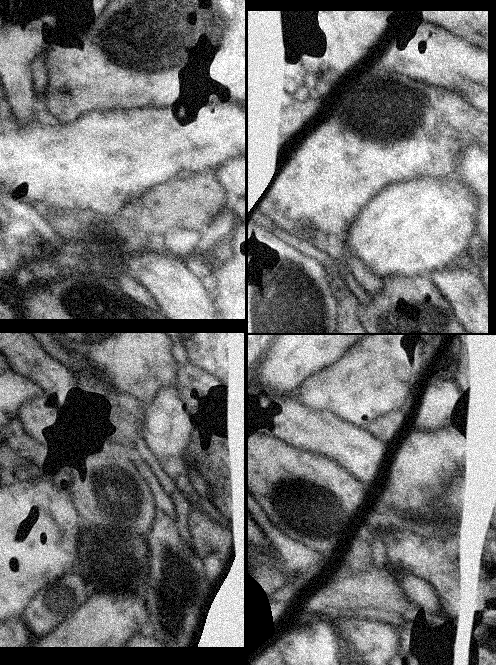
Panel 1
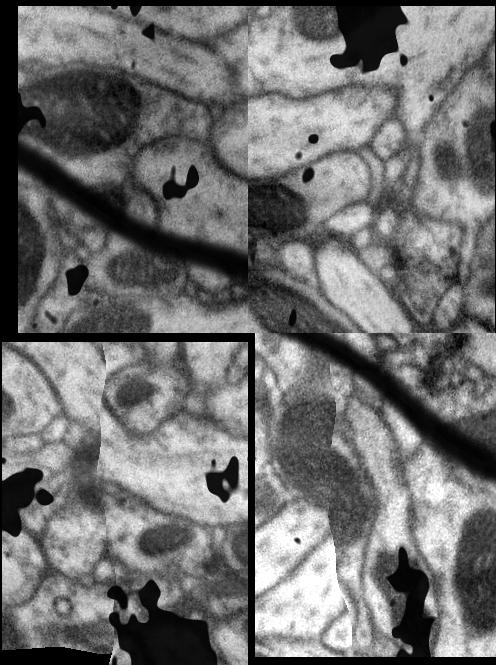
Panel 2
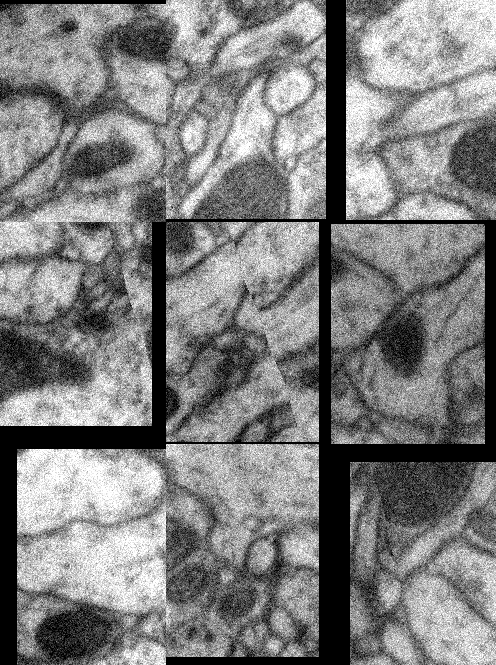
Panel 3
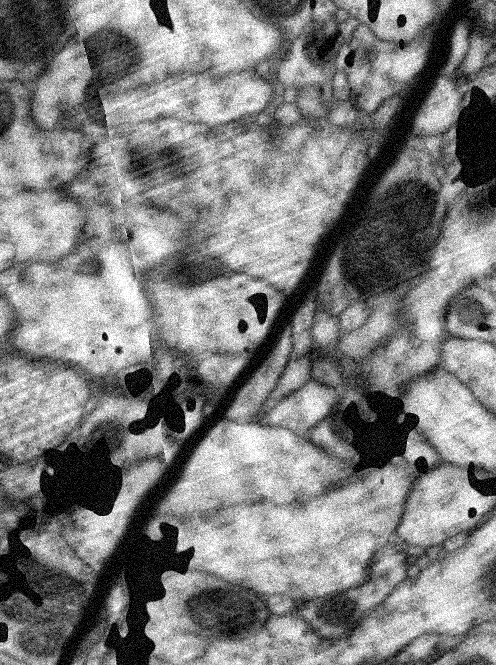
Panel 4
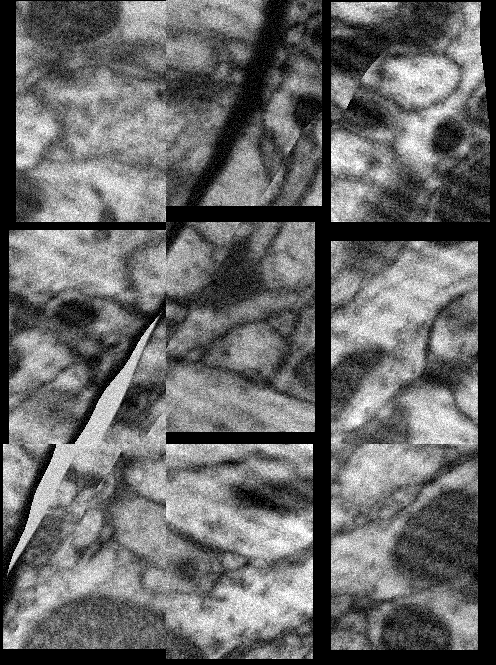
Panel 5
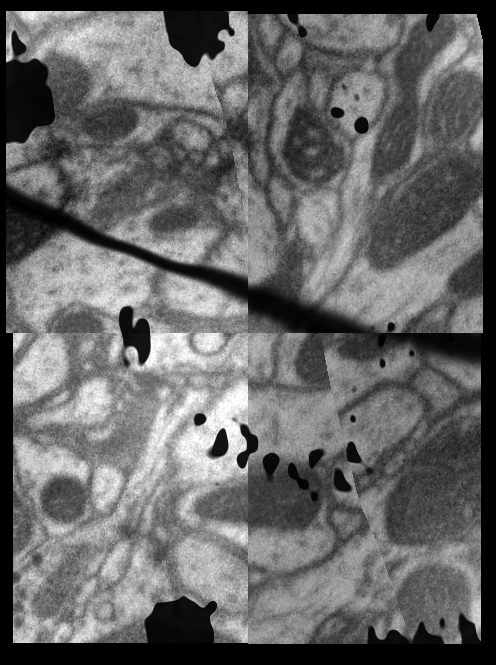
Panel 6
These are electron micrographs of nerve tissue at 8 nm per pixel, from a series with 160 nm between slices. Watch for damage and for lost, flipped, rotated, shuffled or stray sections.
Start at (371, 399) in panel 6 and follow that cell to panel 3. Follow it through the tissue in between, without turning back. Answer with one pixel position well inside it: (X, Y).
(267, 259)

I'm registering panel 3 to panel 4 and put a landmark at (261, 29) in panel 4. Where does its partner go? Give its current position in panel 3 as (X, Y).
(83, 231)

